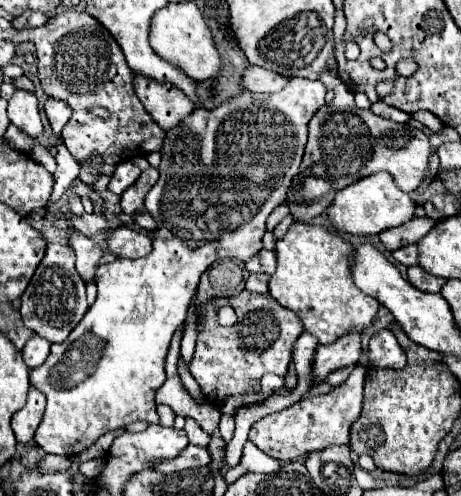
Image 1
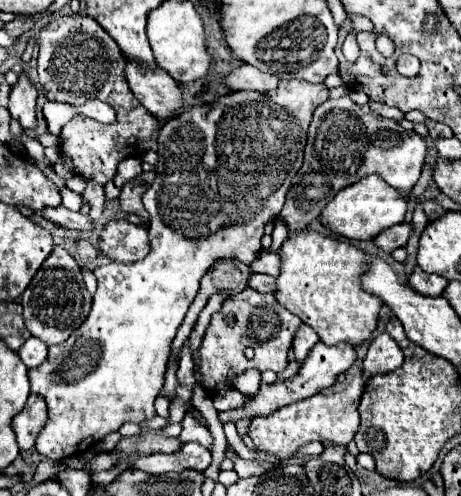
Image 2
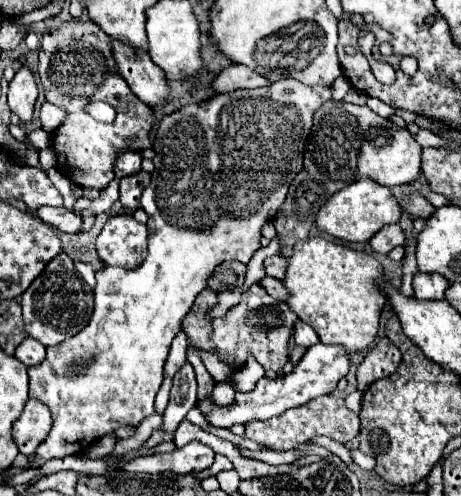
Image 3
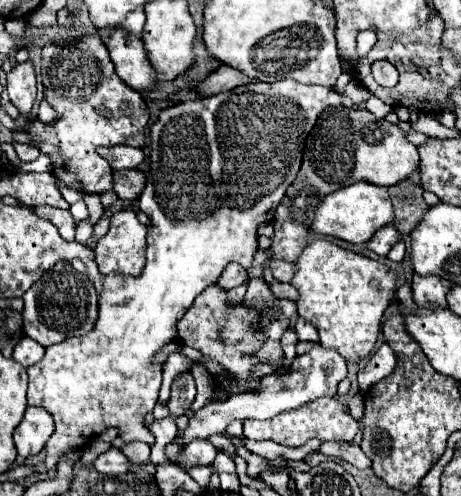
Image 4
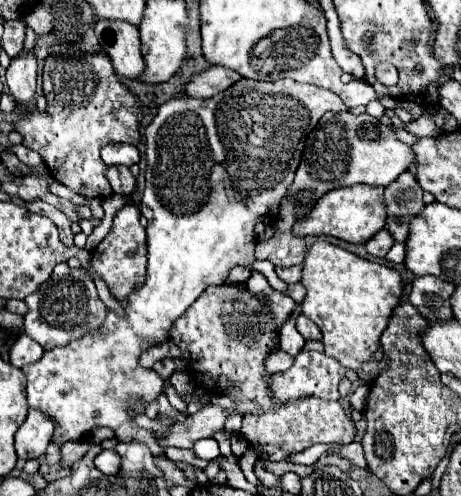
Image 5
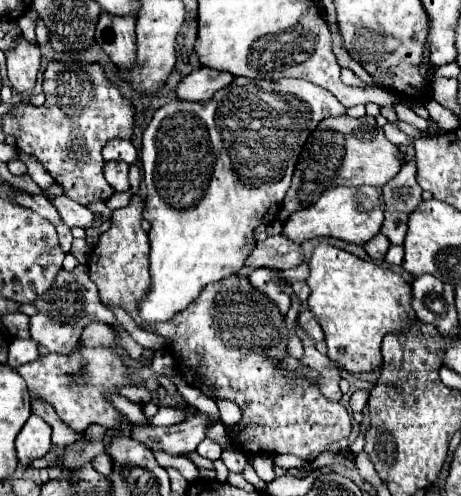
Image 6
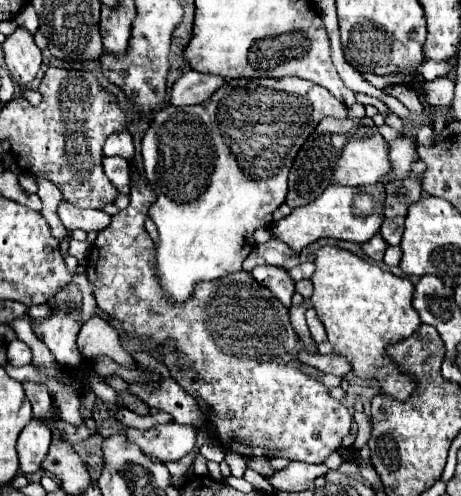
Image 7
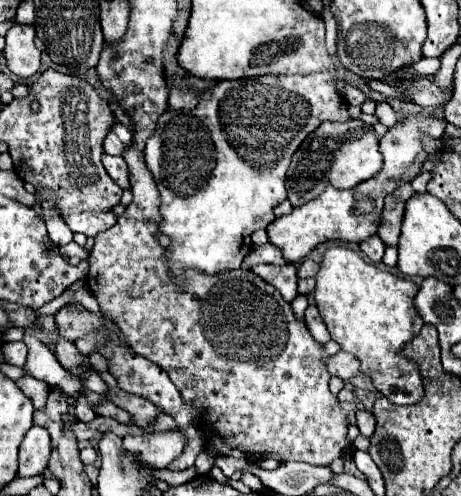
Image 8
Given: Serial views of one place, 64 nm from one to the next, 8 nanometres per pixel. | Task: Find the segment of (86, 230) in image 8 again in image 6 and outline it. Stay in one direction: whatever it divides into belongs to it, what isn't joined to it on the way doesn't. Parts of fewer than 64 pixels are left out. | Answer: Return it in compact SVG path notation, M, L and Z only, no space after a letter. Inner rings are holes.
M68 196L56 198L56 200L54 200L54 206L58 208L58 214L60 214L60 218L64 220L64 224L66 224L68 228L74 228L74 226L92 228L98 220L102 220L100 214L90 212L86 206L80 206L78 202L70 200Z

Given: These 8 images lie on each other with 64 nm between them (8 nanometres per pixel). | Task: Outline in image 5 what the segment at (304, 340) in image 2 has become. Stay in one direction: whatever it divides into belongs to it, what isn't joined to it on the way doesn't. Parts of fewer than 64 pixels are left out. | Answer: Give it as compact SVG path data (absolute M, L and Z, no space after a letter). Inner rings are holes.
M298 316L296 318L296 326L298 326L298 332L304 336L304 340L322 340L322 332L320 332L320 328L312 322L312 320L308 320L306 316Z

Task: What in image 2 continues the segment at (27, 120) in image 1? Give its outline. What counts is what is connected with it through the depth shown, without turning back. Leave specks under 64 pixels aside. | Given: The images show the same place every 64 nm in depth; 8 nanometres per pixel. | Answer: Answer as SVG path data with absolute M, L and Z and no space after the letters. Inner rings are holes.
M22 72L18 76L18 82L10 90L10 102L8 110L10 116L16 118L24 130L36 128L36 88L32 80Z

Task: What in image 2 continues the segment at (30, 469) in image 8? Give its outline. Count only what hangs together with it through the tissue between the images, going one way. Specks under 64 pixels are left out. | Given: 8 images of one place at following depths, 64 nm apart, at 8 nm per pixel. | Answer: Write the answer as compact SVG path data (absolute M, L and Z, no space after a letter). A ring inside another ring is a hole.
M30 394L24 410L16 414L12 420L12 430L16 434L20 450L28 452L34 448L36 436L40 434L40 428L44 428L46 422L48 422L48 410L44 398L38 394Z

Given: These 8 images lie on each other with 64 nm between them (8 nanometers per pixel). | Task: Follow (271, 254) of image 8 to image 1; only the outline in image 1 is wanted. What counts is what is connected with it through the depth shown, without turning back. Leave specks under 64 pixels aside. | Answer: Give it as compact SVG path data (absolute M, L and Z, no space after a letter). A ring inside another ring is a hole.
M342 82L334 88L334 92L334 100L324 104L308 124L310 132L304 160L286 196L294 222L304 224L322 214L338 190L374 172L388 172L400 190L412 192L422 184L428 168L428 136L424 136L418 128L376 116L370 108L358 108L352 100L352 92Z

